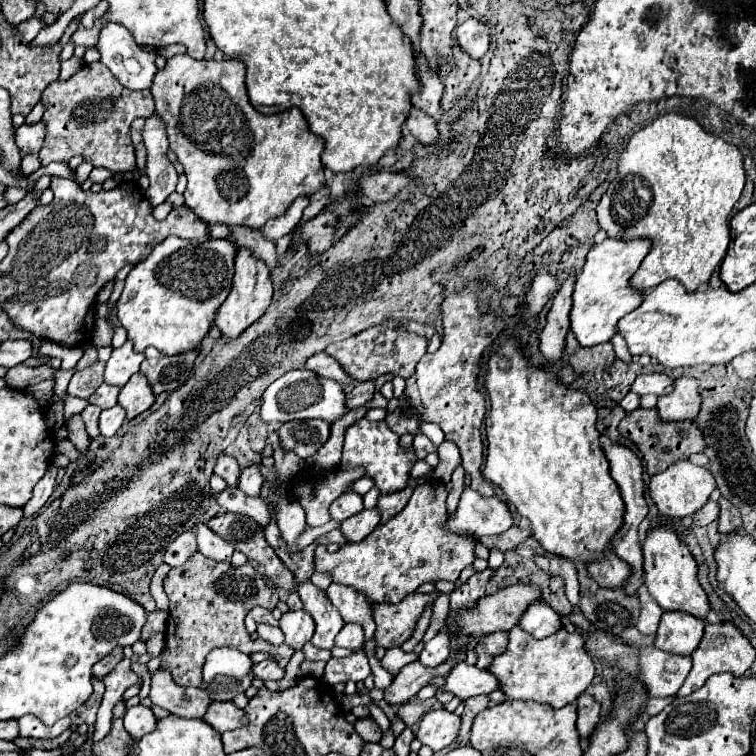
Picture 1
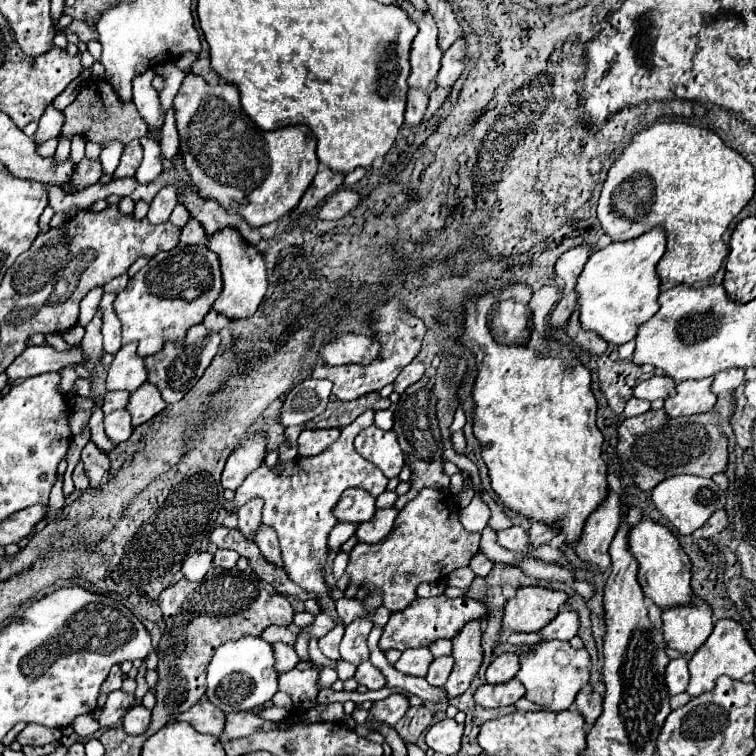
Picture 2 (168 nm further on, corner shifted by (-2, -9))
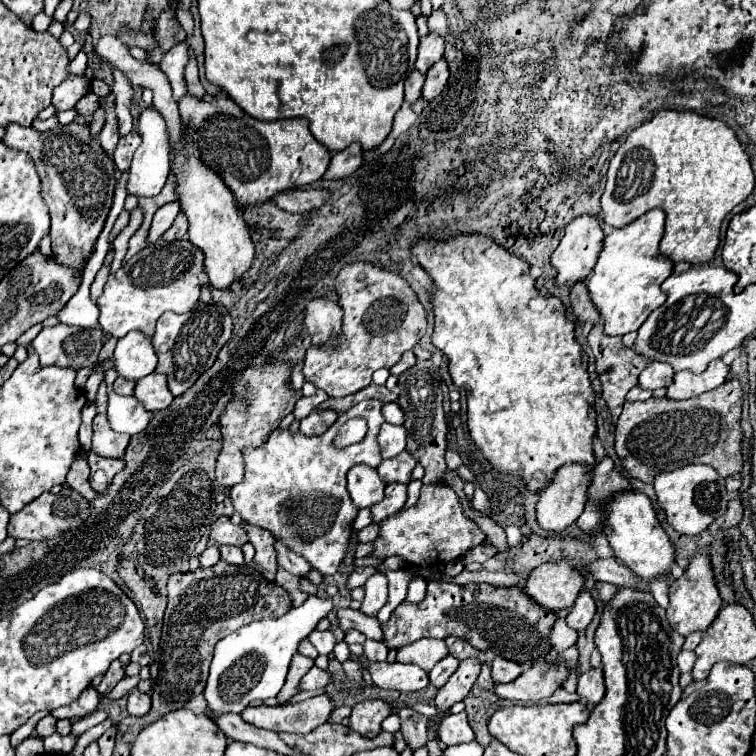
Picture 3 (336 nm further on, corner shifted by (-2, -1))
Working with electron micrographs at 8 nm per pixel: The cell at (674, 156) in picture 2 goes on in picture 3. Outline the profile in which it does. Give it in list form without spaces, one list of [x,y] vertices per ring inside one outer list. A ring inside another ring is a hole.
[[[661,110],[649,122],[635,128],[611,158],[607,186],[601,196],[603,222],[613,228],[621,228],[653,208],[663,208],[667,220],[661,252],[673,262],[685,260],[691,264],[705,264],[713,258],[719,246],[719,228],[723,218],[753,192],[753,186],[755,180],[749,156],[733,128],[729,128],[723,120],[705,118],[695,112]]]

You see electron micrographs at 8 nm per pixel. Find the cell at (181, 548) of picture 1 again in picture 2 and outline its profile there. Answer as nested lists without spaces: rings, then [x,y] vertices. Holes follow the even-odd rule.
[[[207,550],[207,552],[197,552],[197,554],[191,554],[183,566],[181,566],[181,572],[187,580],[193,580],[193,582],[199,582],[207,570],[211,568],[211,560],[213,560],[213,552]]]

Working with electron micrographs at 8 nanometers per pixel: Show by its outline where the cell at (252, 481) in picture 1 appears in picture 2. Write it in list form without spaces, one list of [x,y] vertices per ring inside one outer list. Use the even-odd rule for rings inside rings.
[[[251,498],[247,504],[239,506],[235,512],[239,518],[239,530],[249,540],[251,540],[251,534],[261,524],[261,508],[263,508],[263,498]]]

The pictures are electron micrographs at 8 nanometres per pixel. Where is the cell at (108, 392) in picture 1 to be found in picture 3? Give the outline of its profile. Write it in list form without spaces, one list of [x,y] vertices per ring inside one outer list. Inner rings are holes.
[[[117,378],[115,384],[113,384],[113,390],[117,394],[121,394],[121,396],[131,396],[133,388],[135,388],[135,382],[133,380],[125,380],[125,378]]]

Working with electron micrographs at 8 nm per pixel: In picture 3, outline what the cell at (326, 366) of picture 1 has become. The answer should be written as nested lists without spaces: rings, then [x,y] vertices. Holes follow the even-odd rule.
[[[357,260],[345,264],[335,278],[335,290],[339,294],[339,306],[343,308],[341,334],[321,346],[309,346],[303,376],[331,398],[341,398],[369,386],[375,370],[391,368],[403,352],[421,340],[427,330],[427,310],[407,280],[369,262]]]

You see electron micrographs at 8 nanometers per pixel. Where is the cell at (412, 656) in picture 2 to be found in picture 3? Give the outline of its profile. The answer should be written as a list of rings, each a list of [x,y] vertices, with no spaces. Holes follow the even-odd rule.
[[[423,638],[423,640],[417,640],[415,644],[399,648],[397,650],[397,660],[399,662],[407,662],[407,664],[417,664],[425,672],[431,672],[431,668],[439,660],[443,660],[447,654],[449,652],[447,652],[447,646],[445,646],[443,640]]]

